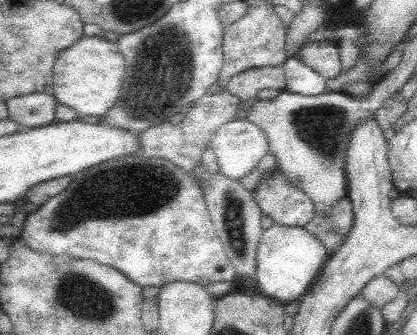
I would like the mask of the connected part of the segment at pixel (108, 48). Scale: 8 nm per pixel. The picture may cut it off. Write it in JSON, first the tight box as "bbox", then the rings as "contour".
{"bbox":[51,35,125,116],"contour":[[[85,35],[58,53],[51,81],[53,96],[80,116],[102,116],[120,97],[125,73],[125,57],[116,43],[102,36]]]}

